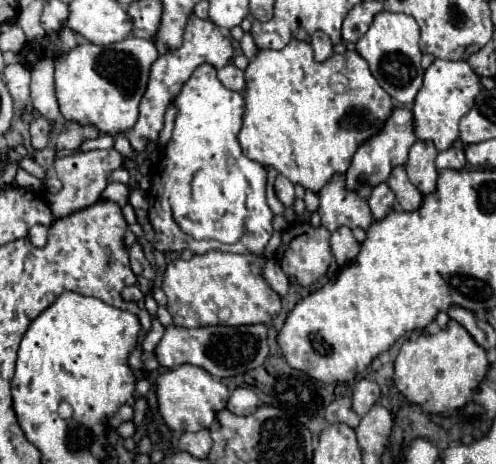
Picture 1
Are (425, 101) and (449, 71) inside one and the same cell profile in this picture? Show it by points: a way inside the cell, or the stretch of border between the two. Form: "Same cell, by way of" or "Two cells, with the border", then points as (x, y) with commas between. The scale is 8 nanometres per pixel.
Same cell, by way of (442, 90)

